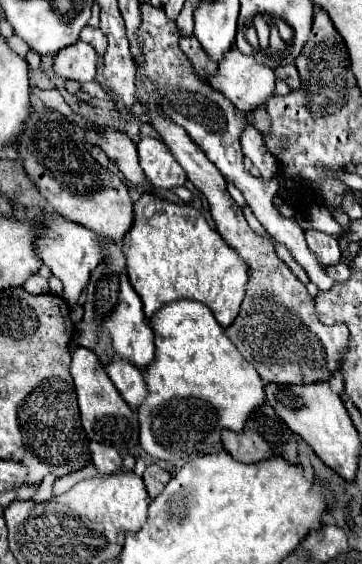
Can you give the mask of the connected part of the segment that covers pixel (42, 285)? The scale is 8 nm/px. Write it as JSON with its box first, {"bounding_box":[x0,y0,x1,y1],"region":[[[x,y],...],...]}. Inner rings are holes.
{"bounding_box":[23,275,49,295],"region":[[[33,275],[31,279],[25,281],[23,289],[29,291],[31,295],[47,295],[47,293],[49,293],[49,283],[47,283],[47,279],[41,277],[41,275]]]}

